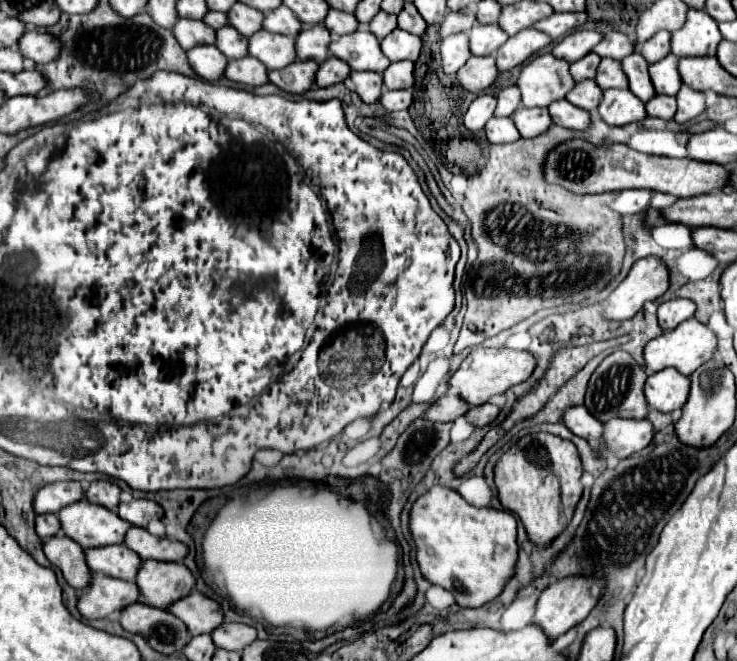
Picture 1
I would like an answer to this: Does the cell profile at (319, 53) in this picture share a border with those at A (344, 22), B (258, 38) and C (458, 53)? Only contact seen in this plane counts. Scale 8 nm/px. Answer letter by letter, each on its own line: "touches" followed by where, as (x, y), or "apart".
A: touches (328, 30)
B: touches (293, 48)
C: apart

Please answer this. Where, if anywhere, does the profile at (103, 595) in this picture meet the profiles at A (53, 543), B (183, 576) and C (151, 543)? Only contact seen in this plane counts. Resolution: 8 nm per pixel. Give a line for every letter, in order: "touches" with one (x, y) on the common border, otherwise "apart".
A: touches (88, 582)
B: touches (137, 589)
C: apart

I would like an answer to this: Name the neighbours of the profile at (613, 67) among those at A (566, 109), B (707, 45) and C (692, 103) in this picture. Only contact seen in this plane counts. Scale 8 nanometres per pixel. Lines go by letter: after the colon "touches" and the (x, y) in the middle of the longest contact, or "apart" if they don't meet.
A: apart
B: apart
C: apart

